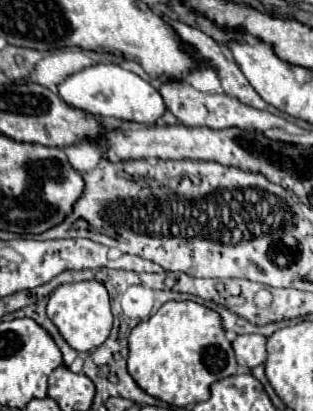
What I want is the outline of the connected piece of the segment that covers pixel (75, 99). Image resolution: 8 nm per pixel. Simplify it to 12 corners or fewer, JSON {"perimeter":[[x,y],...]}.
{"perimeter":[[91,65],[59,97],[95,117],[153,125],[163,97],[119,65]]}

